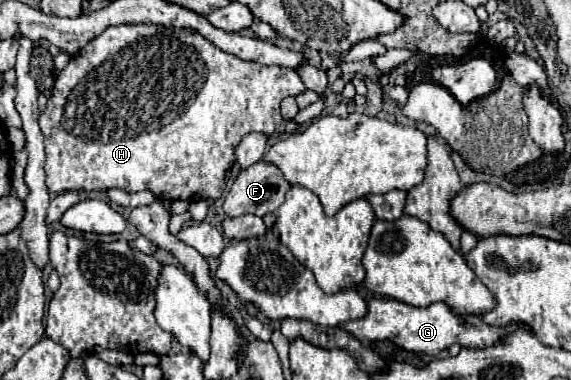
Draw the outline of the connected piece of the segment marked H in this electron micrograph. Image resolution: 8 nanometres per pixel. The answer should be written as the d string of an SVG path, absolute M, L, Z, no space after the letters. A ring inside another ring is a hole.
M114 25L108 27L102 35L98 35L94 41L90 41L84 49L80 49L68 63L66 69L60 71L52 97L48 99L46 111L40 113L40 129L46 139L46 185L50 193L60 193L60 191L100 191L102 187L106 189L124 189L128 193L138 193L138 191L152 191L158 199L220 199L224 191L224 175L226 171L234 165L236 161L236 147L242 141L244 135L248 133L264 133L268 137L280 135L280 133L292 133L298 129L298 123L284 121L280 115L280 101L284 97L296 97L304 93L306 87L300 79L294 79L294 69L280 67L280 65L260 65L252 61L242 61L238 57L232 57L230 53L224 53L216 45L212 45L208 39L204 39L200 33L192 29L172 29L172 27L162 27L162 25Z

